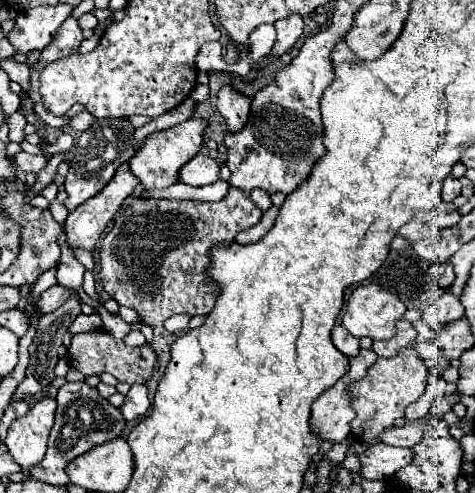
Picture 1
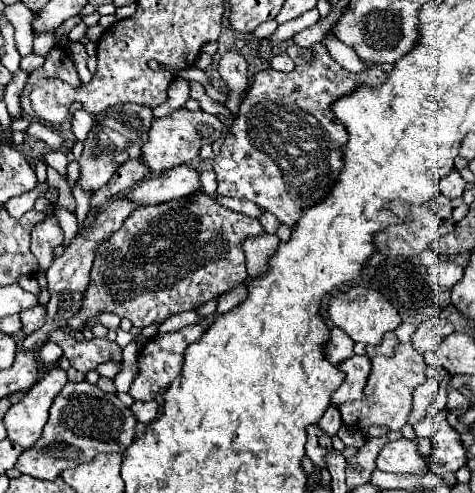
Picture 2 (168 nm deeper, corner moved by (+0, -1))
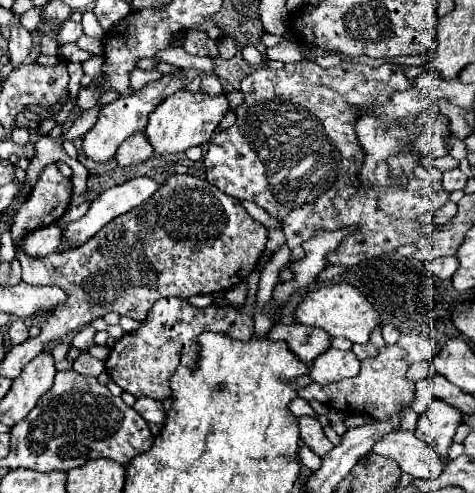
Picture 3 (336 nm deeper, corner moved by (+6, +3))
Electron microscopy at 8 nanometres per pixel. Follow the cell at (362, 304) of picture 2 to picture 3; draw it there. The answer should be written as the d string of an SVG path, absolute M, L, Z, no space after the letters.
M328 284L318 290L312 290L302 296L302 302L294 310L294 318L298 324L322 328L330 336L342 336L352 344L366 344L370 332L380 324L378 312L372 304L350 284Z

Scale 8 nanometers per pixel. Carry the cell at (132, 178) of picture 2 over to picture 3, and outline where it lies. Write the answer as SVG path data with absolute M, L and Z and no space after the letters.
M136 132L130 138L126 138L124 144L120 144L120 148L116 152L116 160L122 168L132 168L132 166L138 166L140 162L146 162L152 154L154 154L154 150L152 150L146 134Z

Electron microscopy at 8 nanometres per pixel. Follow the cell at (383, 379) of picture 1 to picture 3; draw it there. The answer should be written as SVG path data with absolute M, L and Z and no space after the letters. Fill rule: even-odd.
M384 346L376 358L368 358L368 360L362 360L362 366L360 366L360 374L354 376L354 378L348 378L348 380L340 380L332 386L326 386L320 388L320 384L316 382L310 382L308 386L300 388L298 390L298 396L304 398L304 400L318 400L322 404L330 404L330 402L340 402L340 404L346 404L350 406L352 410L362 410L364 414L380 420L380 418L390 418L392 414L398 412L398 406L400 404L408 404L412 402L414 398L414 384L406 380L406 370L408 370L408 364L404 360L404 350L398 348L398 346ZM328 390L338 390L342 392L338 398L334 398Z

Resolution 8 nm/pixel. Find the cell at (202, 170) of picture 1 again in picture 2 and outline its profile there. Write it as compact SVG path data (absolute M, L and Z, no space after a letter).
M180 164L162 172L160 176L140 182L132 192L126 194L126 198L138 204L160 204L174 198L184 198L200 188L202 182L198 170L194 170L188 164Z

